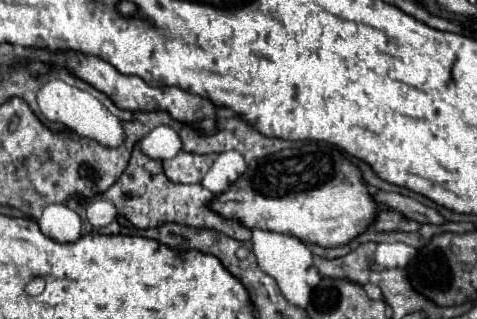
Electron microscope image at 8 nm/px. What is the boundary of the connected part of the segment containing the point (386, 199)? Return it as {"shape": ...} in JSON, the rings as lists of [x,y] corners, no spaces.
{"shape":[[[377,192],[375,194],[377,202],[381,206],[387,206],[387,208],[393,208],[397,212],[401,212],[403,216],[411,218],[411,220],[417,220],[421,224],[445,224],[447,220],[435,210],[435,208],[429,208],[413,198],[407,198],[403,194],[397,194],[397,192]]]}

